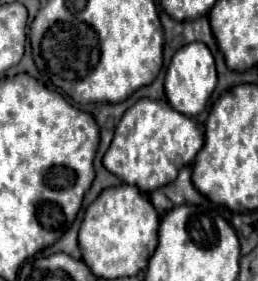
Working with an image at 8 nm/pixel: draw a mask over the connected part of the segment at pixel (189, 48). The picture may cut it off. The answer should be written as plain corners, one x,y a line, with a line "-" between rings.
191,42
175,52
165,74
165,98
177,112
189,118
197,116
205,108
215,86
217,86
215,60
203,42

